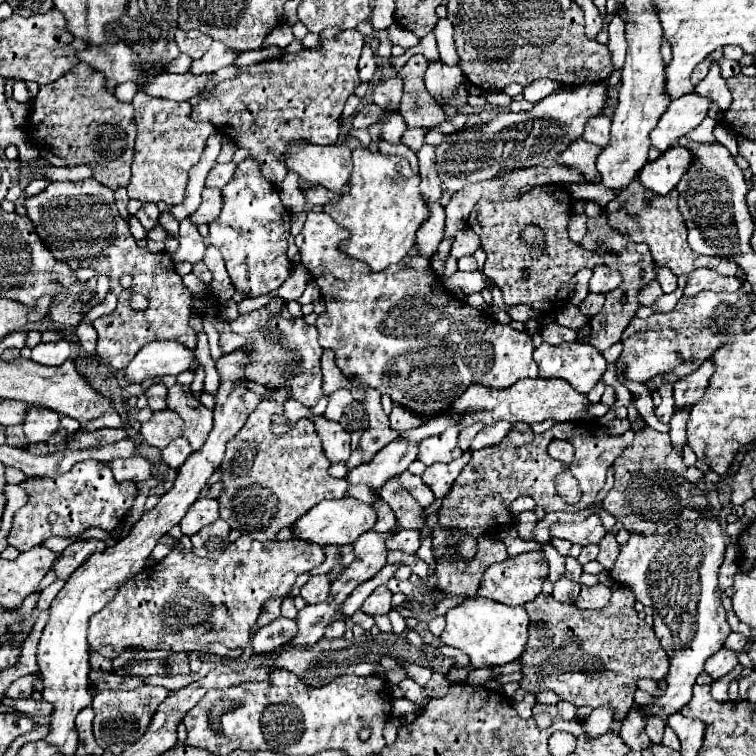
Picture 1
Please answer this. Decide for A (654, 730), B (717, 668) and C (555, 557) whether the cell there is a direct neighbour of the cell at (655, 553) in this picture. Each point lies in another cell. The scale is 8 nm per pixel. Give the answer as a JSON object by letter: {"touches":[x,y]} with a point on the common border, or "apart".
{"A":{"touches":[644,723]},"B":{"touches":[711,655]},"C":"apart"}

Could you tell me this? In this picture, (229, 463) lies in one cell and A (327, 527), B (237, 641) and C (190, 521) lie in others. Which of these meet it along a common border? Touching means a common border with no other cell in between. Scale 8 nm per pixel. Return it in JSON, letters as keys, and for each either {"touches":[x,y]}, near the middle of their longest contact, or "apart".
{"A":{"touches":[315,505]},"B":{"touches":[256,539]},"C":{"touches":[218,507]}}

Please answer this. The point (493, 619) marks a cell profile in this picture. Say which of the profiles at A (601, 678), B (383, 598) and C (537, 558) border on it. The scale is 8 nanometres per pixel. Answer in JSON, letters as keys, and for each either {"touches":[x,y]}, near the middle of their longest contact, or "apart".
{"A":{"touches":[527,631]},"B":"apart","C":{"touches":[499,601]}}

